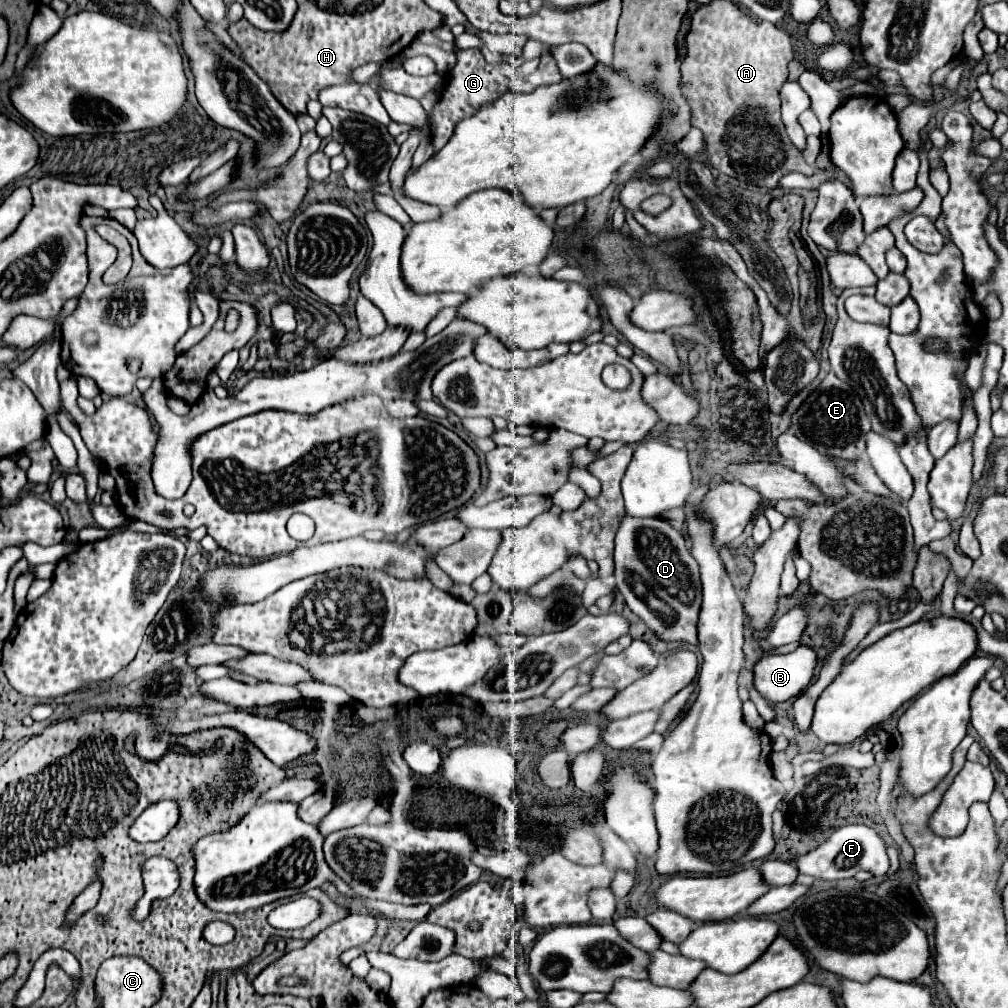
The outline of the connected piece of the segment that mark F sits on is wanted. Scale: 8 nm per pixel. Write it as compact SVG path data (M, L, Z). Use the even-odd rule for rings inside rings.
M846 825L846 827L836 829L830 835L830 839L826 839L820 847L794 859L794 865L798 873L812 875L816 879L826 879L826 881L848 879L848 877L854 877L862 869L870 871L872 875L884 875L890 869L886 843L878 837L878 833L872 827L866 827L866 825Z

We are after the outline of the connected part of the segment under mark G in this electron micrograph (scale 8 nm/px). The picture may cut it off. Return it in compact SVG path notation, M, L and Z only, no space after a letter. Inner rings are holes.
M464 49L464 51L460 51L456 65L446 75L446 85L442 89L440 101L434 105L434 111L432 111L434 113L434 123L436 123L436 131L434 131L432 141L434 141L436 151L440 151L448 143L448 139L452 137L454 127L458 125L458 121L474 115L484 103L490 103L490 101L498 99L500 95L504 95L508 91L529 93L536 87L542 87L542 85L554 85L554 83L558 83L558 79L562 79L562 77L560 77L560 71L556 67L556 61L554 61L552 53L542 55L540 65L533 74L522 76L515 69L512 69L512 65L506 63L506 61L488 63L480 49Z

